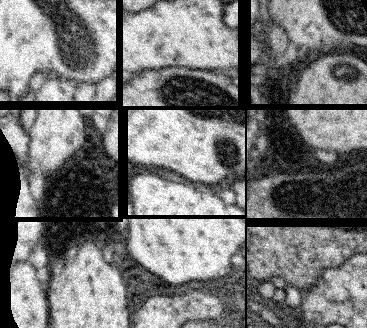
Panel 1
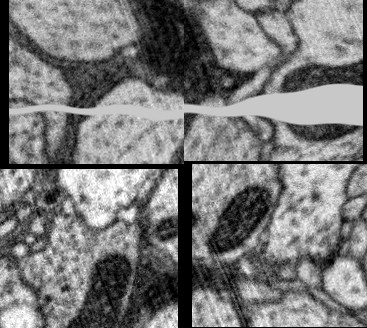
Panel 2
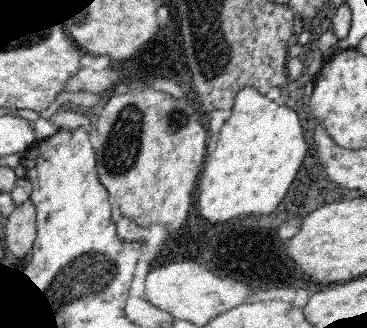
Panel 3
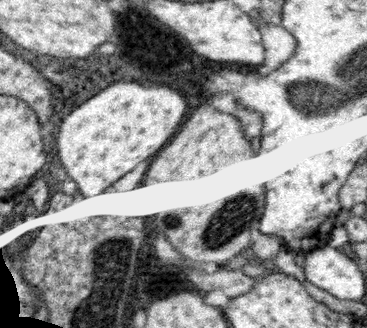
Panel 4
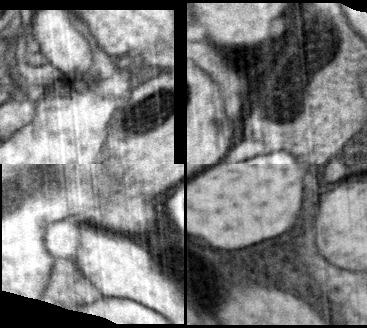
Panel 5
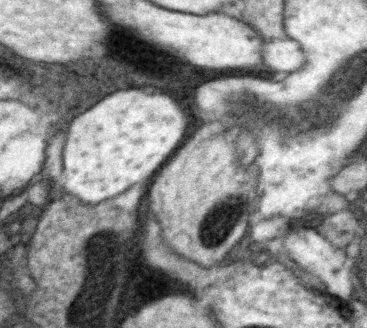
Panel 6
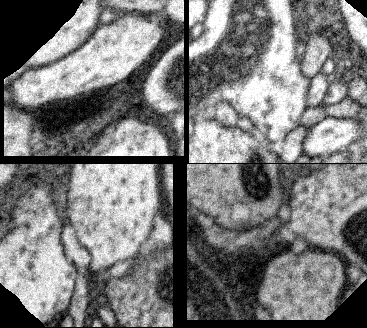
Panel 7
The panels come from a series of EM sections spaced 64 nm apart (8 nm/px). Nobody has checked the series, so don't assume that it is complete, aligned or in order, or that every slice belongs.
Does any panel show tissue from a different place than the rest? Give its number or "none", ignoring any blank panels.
none

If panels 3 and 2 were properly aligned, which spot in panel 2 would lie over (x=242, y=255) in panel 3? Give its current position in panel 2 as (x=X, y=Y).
(x=177, y=44)

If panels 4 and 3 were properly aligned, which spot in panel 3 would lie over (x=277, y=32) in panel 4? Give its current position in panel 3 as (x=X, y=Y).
(x=147, y=316)

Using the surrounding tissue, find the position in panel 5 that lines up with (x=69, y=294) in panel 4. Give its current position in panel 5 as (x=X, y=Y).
(x=332, y=79)

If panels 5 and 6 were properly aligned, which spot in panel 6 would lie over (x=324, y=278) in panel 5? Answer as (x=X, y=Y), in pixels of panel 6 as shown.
(x=20, y=87)

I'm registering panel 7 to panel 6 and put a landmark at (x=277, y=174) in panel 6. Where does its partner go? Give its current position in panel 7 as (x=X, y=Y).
(x=262, y=103)

